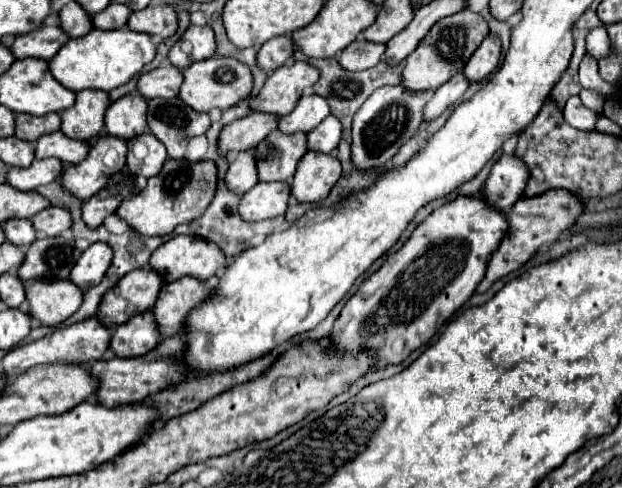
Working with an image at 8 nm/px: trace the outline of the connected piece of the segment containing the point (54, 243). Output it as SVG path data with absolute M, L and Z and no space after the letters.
M63 236L37 238L25 252L25 260L17 270L21 280L67 280L81 252L73 240Z

